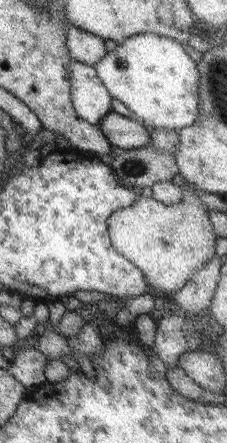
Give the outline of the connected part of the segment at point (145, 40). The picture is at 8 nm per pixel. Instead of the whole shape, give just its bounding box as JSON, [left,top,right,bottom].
[94,33,199,130]

